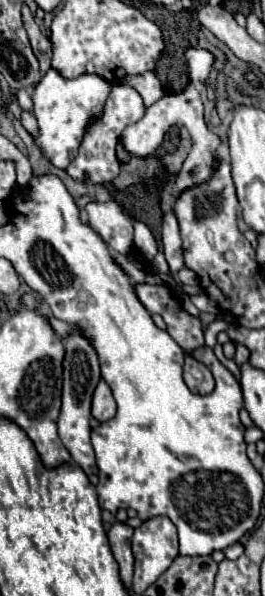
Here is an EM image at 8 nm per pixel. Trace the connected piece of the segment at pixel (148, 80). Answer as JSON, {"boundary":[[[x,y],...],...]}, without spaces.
{"boundary":[[[143,73],[143,75],[127,75],[123,83],[139,91],[139,95],[141,95],[141,97],[143,97],[143,101],[145,101],[145,107],[153,105],[157,99],[161,99],[161,97],[165,95],[163,83],[157,79],[157,75],[155,75],[155,73]]]}

